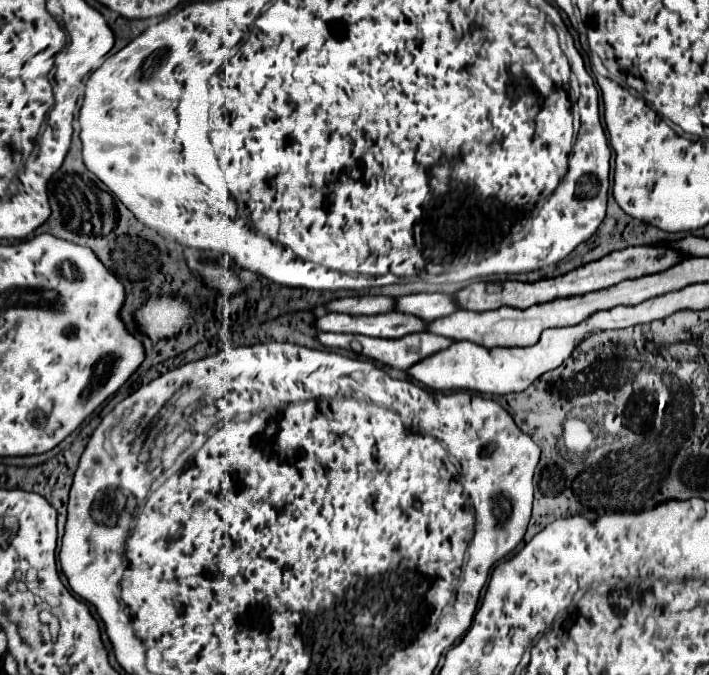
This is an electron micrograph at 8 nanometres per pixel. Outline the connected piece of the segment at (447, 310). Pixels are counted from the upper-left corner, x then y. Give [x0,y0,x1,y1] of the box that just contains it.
[394,293,458,321]

